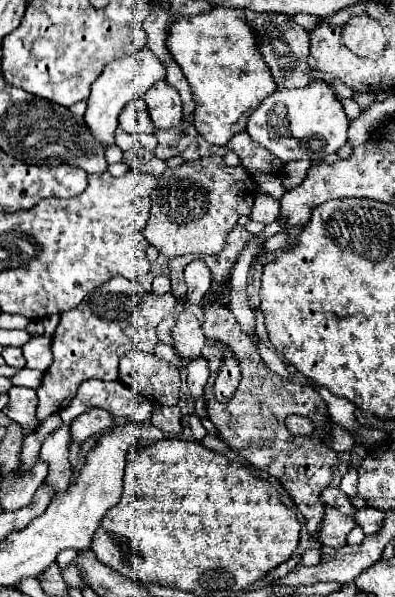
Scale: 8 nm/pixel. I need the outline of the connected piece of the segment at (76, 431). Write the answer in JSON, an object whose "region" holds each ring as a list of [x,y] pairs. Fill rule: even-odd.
{"region":[[[88,408],[88,412],[80,414],[74,422],[72,422],[72,440],[74,442],[84,442],[88,436],[110,428],[114,424],[114,418],[108,416],[108,412],[104,412],[102,408]]]}

